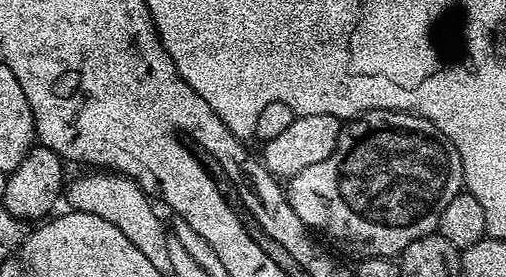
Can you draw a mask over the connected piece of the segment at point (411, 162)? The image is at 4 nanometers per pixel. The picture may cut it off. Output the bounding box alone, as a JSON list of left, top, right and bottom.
[286,109,464,259]

